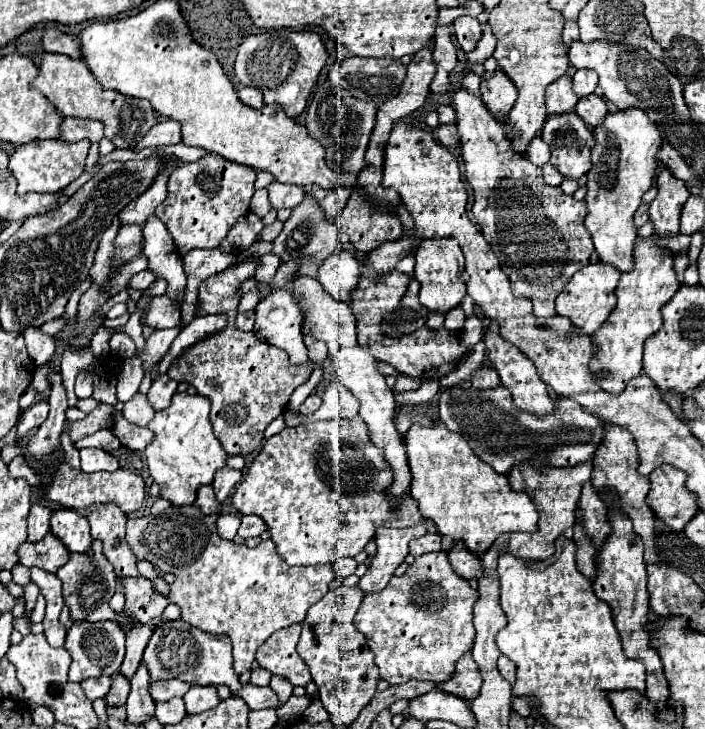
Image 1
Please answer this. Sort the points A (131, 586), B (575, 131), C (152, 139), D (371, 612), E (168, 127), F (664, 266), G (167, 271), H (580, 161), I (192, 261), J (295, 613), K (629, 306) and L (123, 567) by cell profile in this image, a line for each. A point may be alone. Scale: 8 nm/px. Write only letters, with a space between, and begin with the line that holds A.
A
B H
C E
D
F K
G
I
J
L

